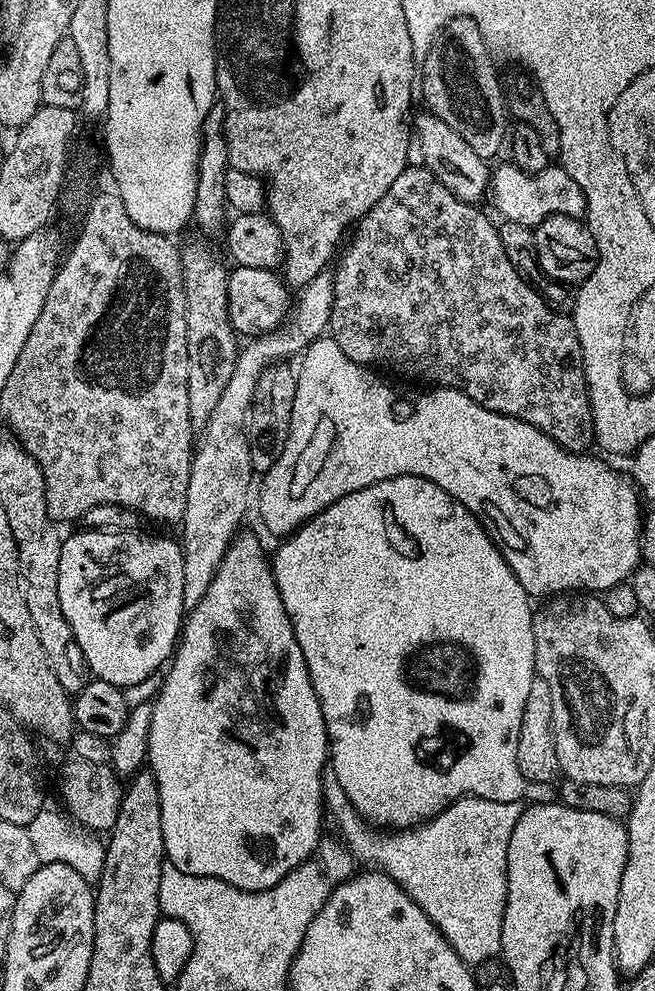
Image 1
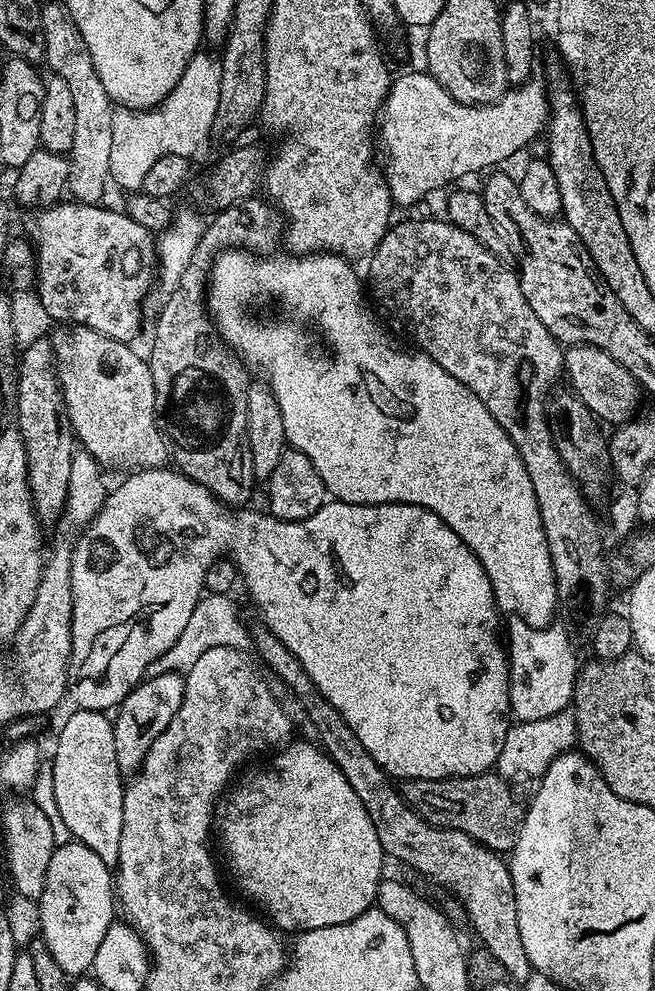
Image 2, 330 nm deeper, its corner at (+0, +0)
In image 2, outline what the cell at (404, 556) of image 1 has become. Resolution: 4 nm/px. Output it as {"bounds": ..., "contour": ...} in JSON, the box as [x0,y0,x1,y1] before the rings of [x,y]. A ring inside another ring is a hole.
{"bounds":[68,466,510,782],"contour":[[[168,466],[161,468],[142,468],[125,476],[125,480],[113,492],[111,489],[105,495],[104,505],[98,510],[96,517],[88,523],[87,528],[83,529],[75,537],[75,540],[77,539],[76,544],[73,543],[71,545],[72,565],[70,566],[70,582],[72,583],[74,610],[72,611],[72,653],[70,654],[70,666],[68,667],[68,696],[70,700],[73,700],[74,703],[72,704],[77,709],[107,713],[109,710],[119,706],[131,694],[133,688],[141,680],[145,679],[147,667],[155,659],[159,658],[160,655],[166,654],[178,642],[179,635],[182,634],[183,626],[187,622],[188,614],[194,610],[195,604],[202,597],[202,589],[207,570],[209,570],[210,566],[218,558],[226,554],[227,559],[236,565],[236,571],[242,584],[244,582],[245,586],[248,587],[248,592],[252,595],[252,600],[256,603],[256,608],[260,611],[261,618],[264,619],[261,620],[263,627],[271,630],[280,639],[282,646],[286,646],[286,650],[290,650],[290,654],[294,654],[294,658],[298,658],[298,662],[302,662],[302,670],[306,670],[306,674],[310,674],[314,686],[318,686],[318,690],[326,698],[326,702],[330,702],[330,706],[334,706],[334,710],[338,710],[338,714],[342,714],[346,726],[350,726],[350,730],[354,730],[358,742],[362,742],[362,746],[366,746],[366,750],[370,750],[374,762],[378,762],[384,768],[385,772],[388,773],[389,777],[395,778],[400,782],[410,779],[440,780],[448,779],[451,776],[482,775],[489,770],[495,769],[498,754],[502,754],[502,742],[506,742],[506,734],[510,727],[510,709],[508,707],[508,653],[505,645],[502,643],[501,637],[500,640],[496,637],[496,608],[498,608],[498,602],[492,593],[490,578],[486,578],[486,570],[482,566],[482,562],[478,562],[478,558],[470,550],[470,546],[466,546],[466,542],[462,542],[462,538],[458,538],[458,534],[454,534],[454,530],[450,530],[450,526],[446,526],[446,522],[442,522],[442,518],[438,518],[438,514],[434,514],[422,506],[414,506],[413,504],[347,504],[341,500],[333,499],[331,502],[324,503],[314,514],[310,514],[310,518],[280,520],[278,517],[264,510],[261,510],[261,512],[251,512],[251,507],[248,506],[235,508],[224,504],[214,494],[210,494],[210,490],[206,490],[204,486],[198,486],[198,482],[194,482],[190,477],[185,476],[183,472],[173,470]]]}

